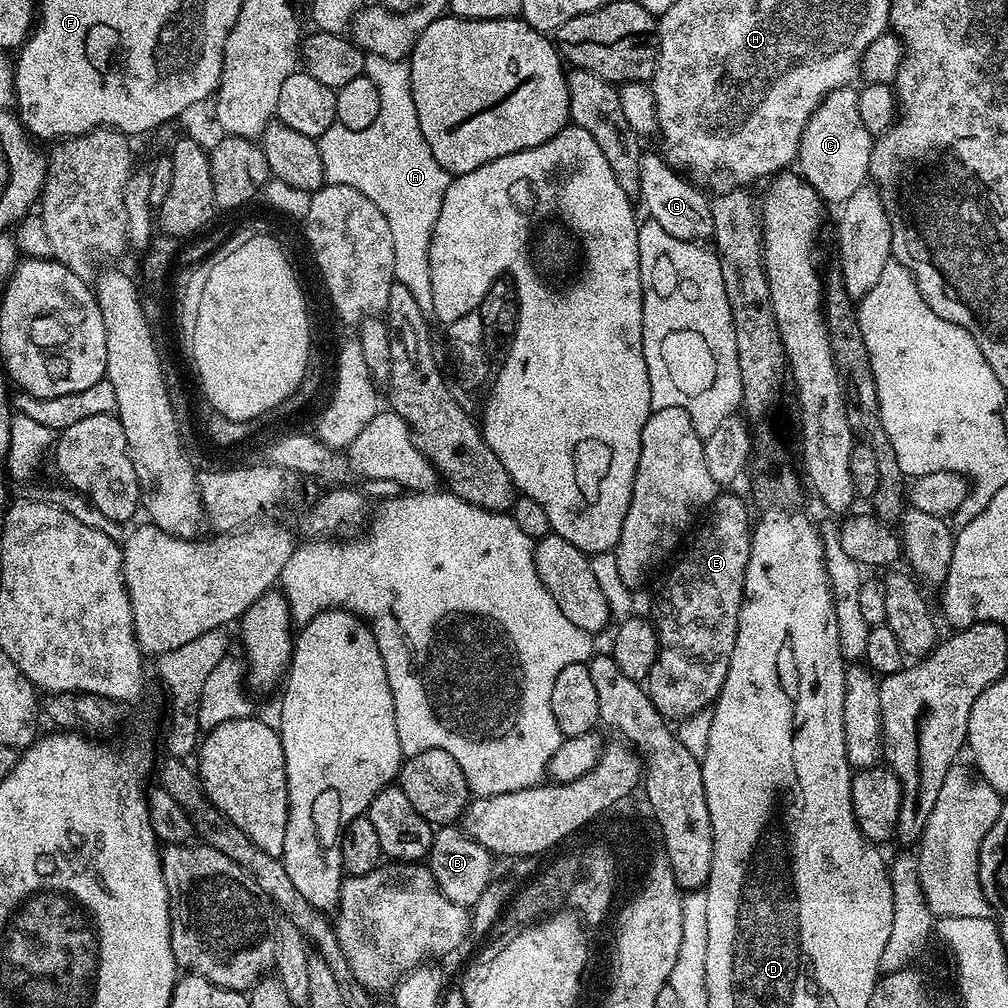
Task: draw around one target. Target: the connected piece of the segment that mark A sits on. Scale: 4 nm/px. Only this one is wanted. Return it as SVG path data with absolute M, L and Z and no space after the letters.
M365 55L364 75L378 86L378 118L366 130L346 130L346 126L332 124L319 137L324 141L324 154L328 156L328 171L324 179L330 184L354 186L386 218L390 224L390 238L394 238L394 270L395 283L406 286L410 295L418 302L418 310L431 314L434 310L434 290L430 290L430 238L434 230L434 222L438 222L438 210L442 210L442 198L450 183L450 174L430 154L430 146L426 146L426 138L422 138L422 130L418 126L418 112L414 110L414 94L410 90L410 70L408 60L395 60L381 56Z

